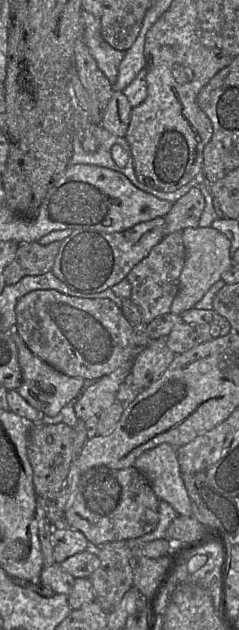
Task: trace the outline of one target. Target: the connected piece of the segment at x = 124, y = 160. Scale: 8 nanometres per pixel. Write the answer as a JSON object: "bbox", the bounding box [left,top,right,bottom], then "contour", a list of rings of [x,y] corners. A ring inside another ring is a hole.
{"bbox":[70,124,205,203],"contour":[[[100,124],[91,125],[90,130],[99,141],[97,150],[93,153],[85,152],[82,148],[79,136],[75,136],[73,139],[73,154],[70,159],[71,165],[97,165],[118,171],[124,174],[138,189],[171,203],[175,203],[192,187],[198,186],[201,182],[205,181],[205,177],[203,173],[201,173],[175,191],[163,192],[151,188],[138,180],[134,172],[131,148],[125,137],[119,137],[112,134]]]}

